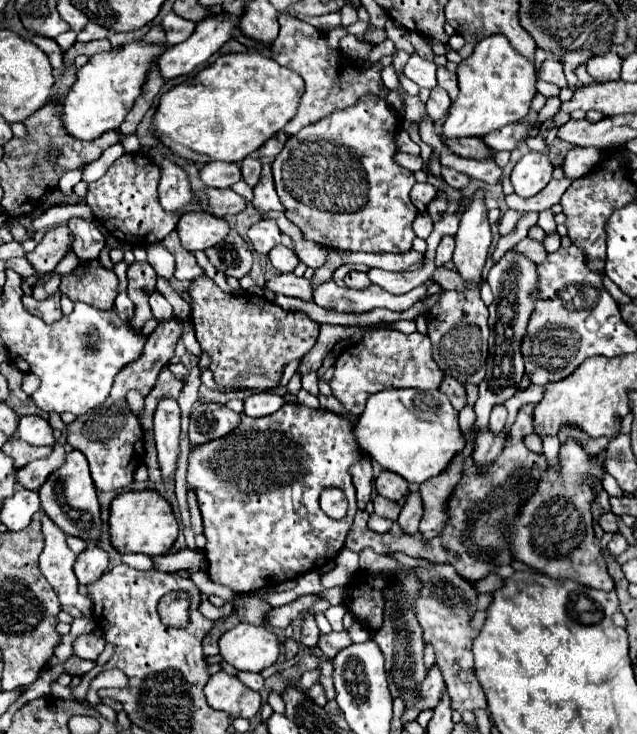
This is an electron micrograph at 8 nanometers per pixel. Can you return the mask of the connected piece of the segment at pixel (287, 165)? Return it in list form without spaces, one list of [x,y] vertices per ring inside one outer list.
[[[364,95],[360,97],[360,101],[352,107],[352,109],[342,109],[340,113],[332,113],[328,117],[324,117],[324,121],[318,121],[316,125],[308,125],[306,129],[314,131],[314,141],[302,141],[298,137],[288,137],[288,141],[284,143],[284,149],[276,155],[274,163],[272,163],[272,173],[274,173],[274,183],[276,183],[276,193],[282,201],[282,205],[286,207],[284,215],[302,231],[302,237],[306,241],[314,241],[322,247],[328,249],[344,249],[344,251],[366,251],[366,253],[402,253],[402,251],[410,251],[412,249],[412,241],[414,241],[414,231],[412,231],[412,223],[418,215],[416,207],[412,205],[410,199],[410,189],[416,183],[414,173],[404,169],[402,165],[398,165],[394,161],[396,155],[396,135],[400,131],[400,119],[396,113],[390,111],[390,107],[386,105],[384,99],[376,97],[376,95]]]

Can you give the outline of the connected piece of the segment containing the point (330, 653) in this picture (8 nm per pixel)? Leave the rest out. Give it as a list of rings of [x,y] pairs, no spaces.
[[[332,631],[332,633],[328,633],[328,635],[320,635],[320,639],[318,639],[318,649],[322,651],[322,655],[324,655],[326,659],[332,659],[340,649],[348,647],[350,643],[352,643],[352,639],[350,639],[348,631],[340,631],[340,633]]]

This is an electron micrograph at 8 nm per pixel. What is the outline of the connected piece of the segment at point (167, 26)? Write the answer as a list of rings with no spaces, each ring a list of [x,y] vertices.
[[[168,13],[164,19],[162,19],[162,29],[166,33],[166,41],[168,45],[176,45],[176,43],[182,43],[184,39],[188,39],[192,35],[192,31],[196,29],[196,23],[188,21],[188,19],[182,19],[180,15],[176,13]]]

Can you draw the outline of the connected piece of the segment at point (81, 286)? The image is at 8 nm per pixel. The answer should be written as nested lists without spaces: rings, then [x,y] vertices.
[[[94,259],[90,265],[92,269],[88,269],[88,277],[62,277],[60,293],[74,303],[82,301],[94,309],[108,311],[114,307],[114,299],[118,297],[118,277],[104,269],[98,259]]]

